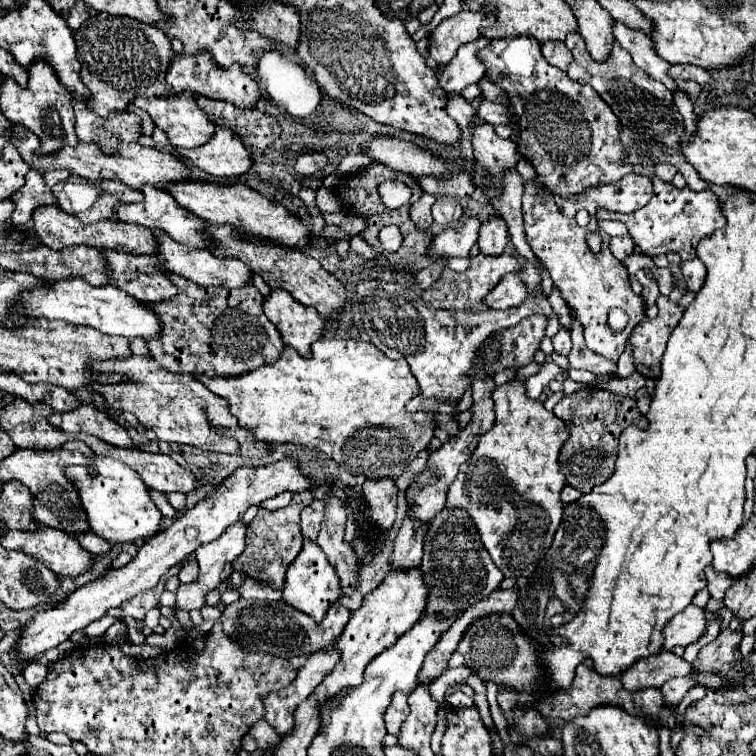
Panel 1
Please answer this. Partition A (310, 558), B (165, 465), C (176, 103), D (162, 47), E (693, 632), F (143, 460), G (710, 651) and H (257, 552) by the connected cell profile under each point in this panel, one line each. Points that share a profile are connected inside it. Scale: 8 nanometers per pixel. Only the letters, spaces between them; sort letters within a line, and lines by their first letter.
A
B F
C
D
E
G
H

